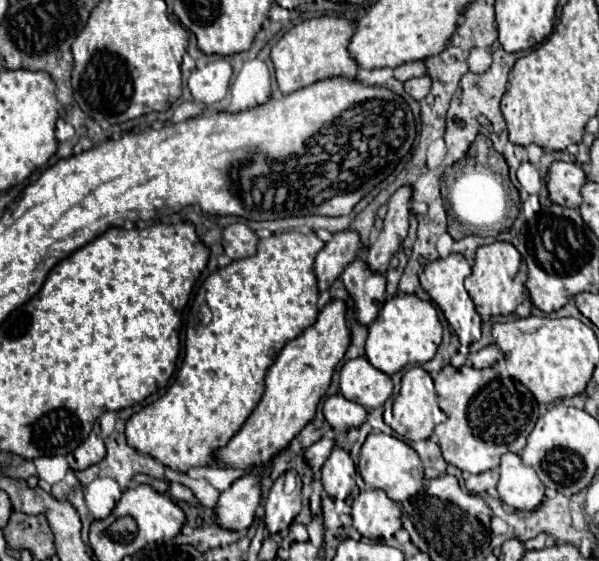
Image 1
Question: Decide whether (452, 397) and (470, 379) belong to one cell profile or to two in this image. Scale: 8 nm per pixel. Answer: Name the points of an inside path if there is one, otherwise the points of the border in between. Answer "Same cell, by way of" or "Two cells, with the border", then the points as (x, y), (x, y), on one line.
Same cell, by way of (459, 387)

